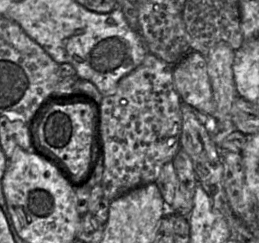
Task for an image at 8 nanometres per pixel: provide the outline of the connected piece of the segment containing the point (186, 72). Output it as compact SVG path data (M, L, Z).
M189 51L173 65L173 81L182 103L207 115L215 115L211 82L207 71L206 57Z

